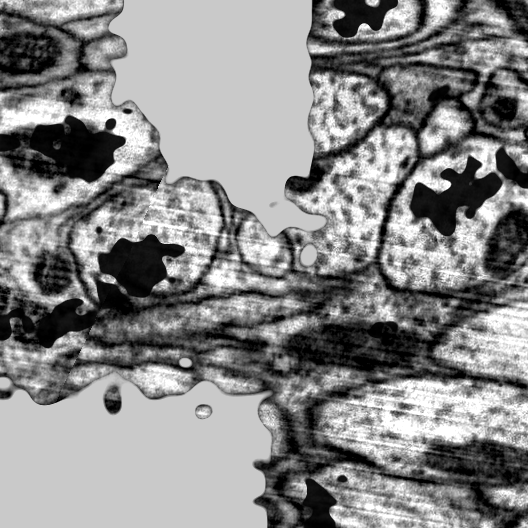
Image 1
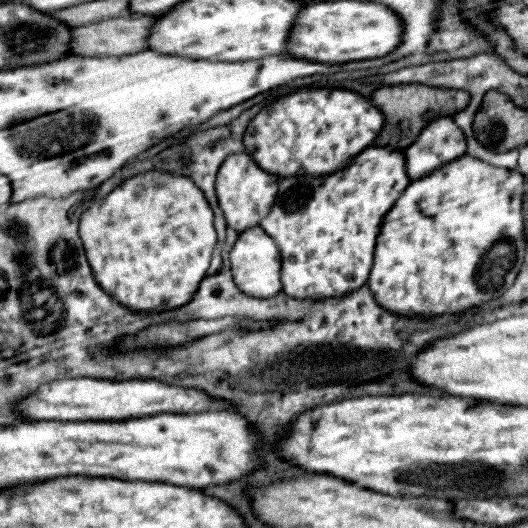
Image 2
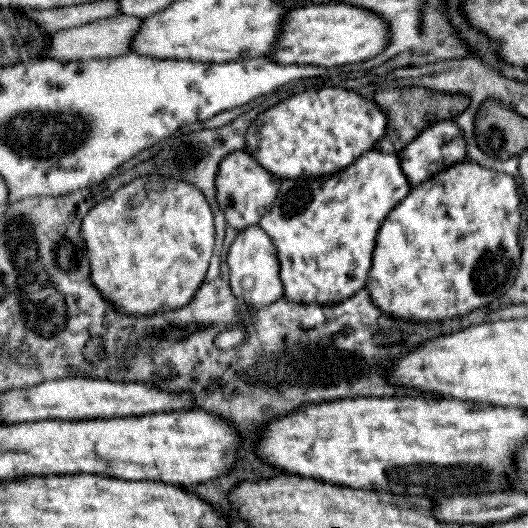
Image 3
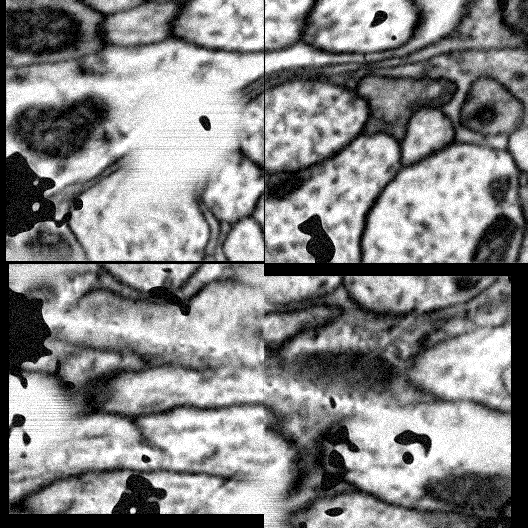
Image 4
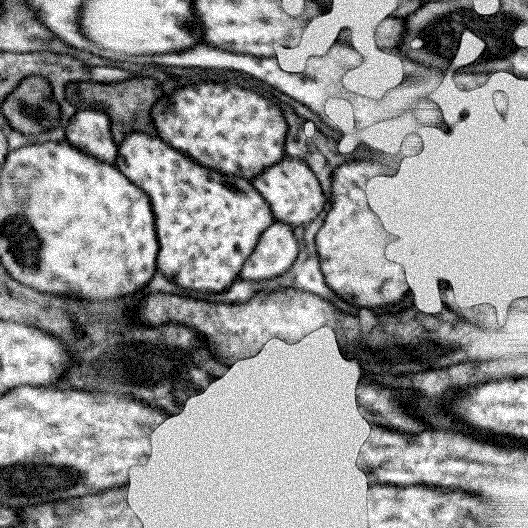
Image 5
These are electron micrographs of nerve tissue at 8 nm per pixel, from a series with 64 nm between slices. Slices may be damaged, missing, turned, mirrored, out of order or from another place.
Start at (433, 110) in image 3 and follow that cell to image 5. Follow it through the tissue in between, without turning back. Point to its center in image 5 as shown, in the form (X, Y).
(129, 103)

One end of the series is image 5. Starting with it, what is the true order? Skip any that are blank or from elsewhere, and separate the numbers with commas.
5, 4, 1, 2, 3

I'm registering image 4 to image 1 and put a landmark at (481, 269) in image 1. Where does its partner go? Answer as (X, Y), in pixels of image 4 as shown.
(445, 296)

